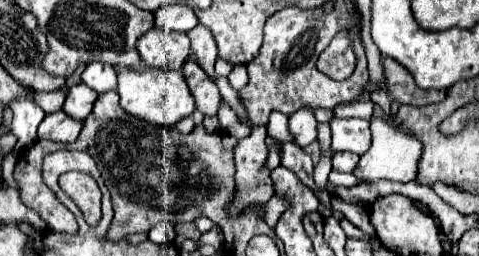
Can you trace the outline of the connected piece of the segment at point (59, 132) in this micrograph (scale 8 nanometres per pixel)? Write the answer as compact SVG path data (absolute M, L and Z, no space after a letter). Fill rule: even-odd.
M63 111L45 115L39 125L39 139L49 139L57 143L73 143L81 131L81 121L65 115Z

